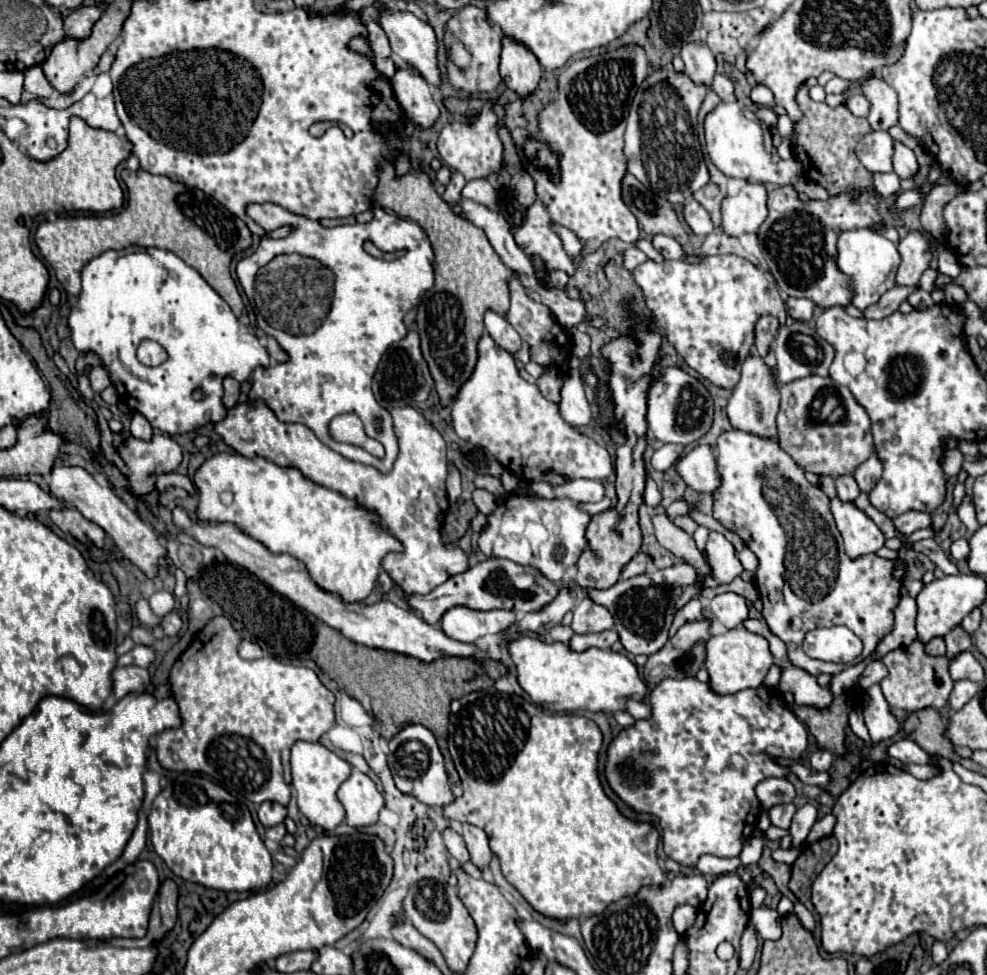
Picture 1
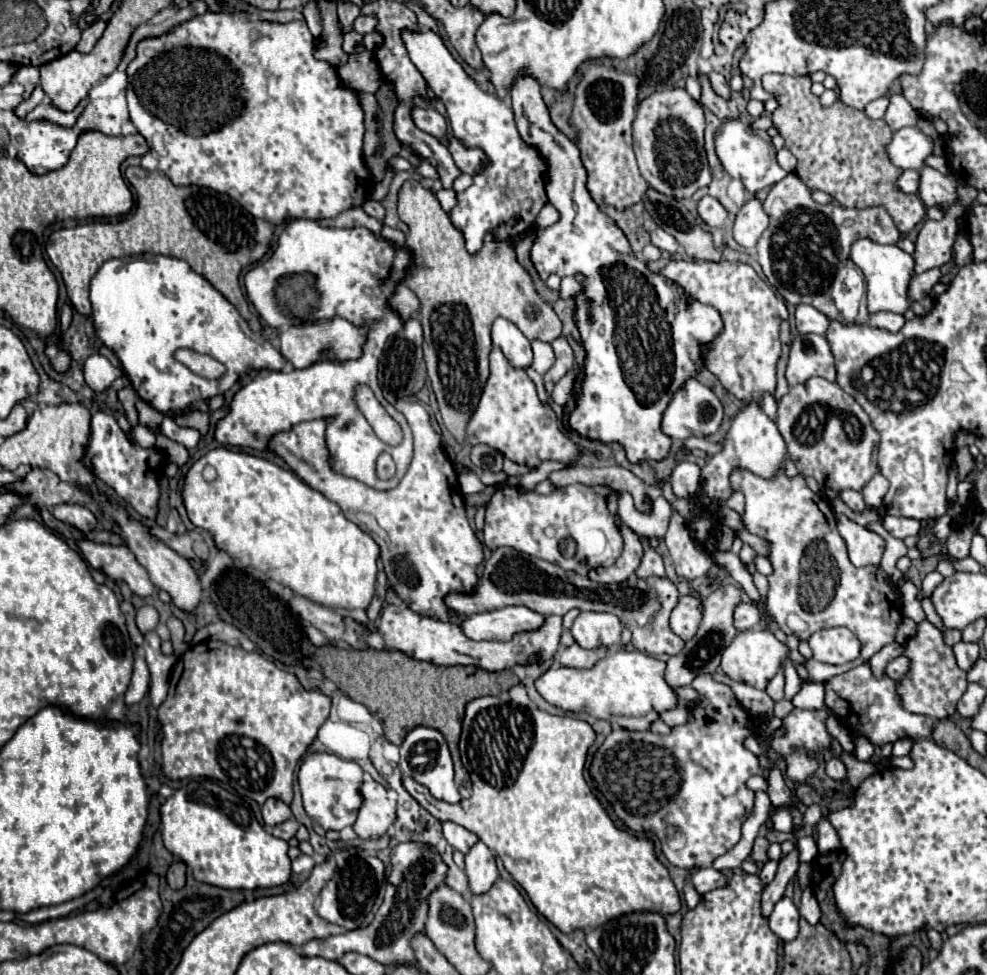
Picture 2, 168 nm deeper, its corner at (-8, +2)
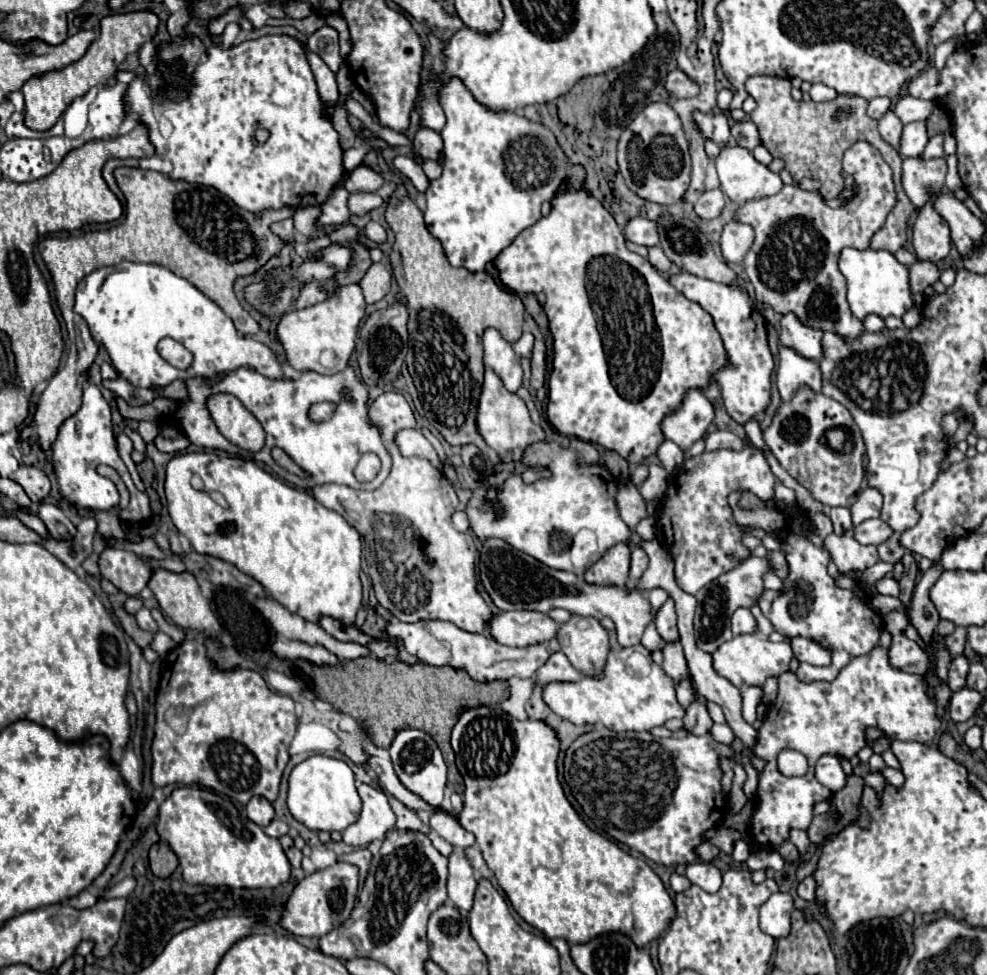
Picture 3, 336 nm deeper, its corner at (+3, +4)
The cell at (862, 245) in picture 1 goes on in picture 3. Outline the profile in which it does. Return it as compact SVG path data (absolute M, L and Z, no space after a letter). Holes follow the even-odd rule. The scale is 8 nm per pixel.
M845 248L841 252L839 270L847 280L847 302L853 316L863 320L869 314L879 318L895 316L901 318L909 308L913 308L911 288L909 288L909 268L897 262L897 258L887 250L855 250Z

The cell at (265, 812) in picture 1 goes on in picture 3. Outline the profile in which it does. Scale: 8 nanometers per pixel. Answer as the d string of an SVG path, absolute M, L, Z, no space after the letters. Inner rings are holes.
M253 796L253 798L247 802L245 812L247 812L247 816L249 816L255 824L259 824L261 828L265 828L265 826L275 818L275 810L273 810L271 802L267 802L267 800L261 798L261 796Z

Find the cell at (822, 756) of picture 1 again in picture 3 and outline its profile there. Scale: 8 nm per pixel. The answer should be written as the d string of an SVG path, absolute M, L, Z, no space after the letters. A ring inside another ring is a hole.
M831 754L821 756L815 766L815 776L823 786L827 786L833 792L839 792L841 788L845 788L847 776L845 776L845 772L841 768L841 760L837 756L831 756Z

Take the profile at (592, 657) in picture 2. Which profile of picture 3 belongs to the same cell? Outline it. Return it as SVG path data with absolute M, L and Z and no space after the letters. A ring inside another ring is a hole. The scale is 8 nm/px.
M555 652L555 654L549 656L549 660L545 662L545 666L541 666L537 670L535 682L539 686L547 686L551 682L575 682L575 680L581 680L581 678L583 678L581 672L577 672L569 664L567 656L563 652Z

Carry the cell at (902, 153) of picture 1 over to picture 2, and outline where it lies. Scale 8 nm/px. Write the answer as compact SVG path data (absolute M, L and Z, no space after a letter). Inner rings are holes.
M922 166L920 170L920 200L926 206L942 204L942 208L956 202L956 180L952 174L940 174L936 168Z

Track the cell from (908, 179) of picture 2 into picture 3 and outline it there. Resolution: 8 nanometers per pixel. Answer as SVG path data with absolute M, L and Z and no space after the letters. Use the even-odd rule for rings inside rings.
M905 158L903 160L903 188L909 200L923 208L925 202L933 200L945 190L947 164L945 158Z

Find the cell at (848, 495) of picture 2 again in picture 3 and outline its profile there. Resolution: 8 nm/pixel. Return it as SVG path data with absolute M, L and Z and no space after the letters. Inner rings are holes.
M831 508L829 510L829 518L833 522L833 532L837 536L843 536L847 530L853 528L851 516L849 516L849 510L847 508Z

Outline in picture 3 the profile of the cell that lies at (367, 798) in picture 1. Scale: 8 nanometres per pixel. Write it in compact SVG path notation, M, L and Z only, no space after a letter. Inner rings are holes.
M357 782L359 796L363 800L361 816L343 832L343 842L351 846L367 846L373 840L383 840L395 826L395 812L389 806L387 794L369 784Z

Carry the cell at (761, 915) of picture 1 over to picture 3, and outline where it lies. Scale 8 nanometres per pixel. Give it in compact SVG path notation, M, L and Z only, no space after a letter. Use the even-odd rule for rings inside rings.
M775 892L761 906L761 930L773 938L783 938L791 932L793 896L787 892Z

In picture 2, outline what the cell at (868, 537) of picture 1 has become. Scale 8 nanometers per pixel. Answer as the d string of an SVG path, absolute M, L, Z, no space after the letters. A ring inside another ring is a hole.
M838 514L836 520L838 520L838 532L848 544L850 562L858 568L868 564L880 564L880 558L884 554L884 540L876 532L868 530L862 524L856 524L844 514Z

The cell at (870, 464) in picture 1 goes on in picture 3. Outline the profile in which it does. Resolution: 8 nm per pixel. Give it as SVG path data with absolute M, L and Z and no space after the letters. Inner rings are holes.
M865 488L859 492L855 504L851 506L851 516L853 516L853 524L861 524L869 518L879 518L883 506L883 498L875 488Z

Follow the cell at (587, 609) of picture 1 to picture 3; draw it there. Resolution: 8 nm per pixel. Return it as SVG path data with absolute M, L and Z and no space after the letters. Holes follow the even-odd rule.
M571 616L569 622L561 624L557 640L561 644L561 652L569 658L575 670L589 678L603 676L609 654L609 636L599 620Z

